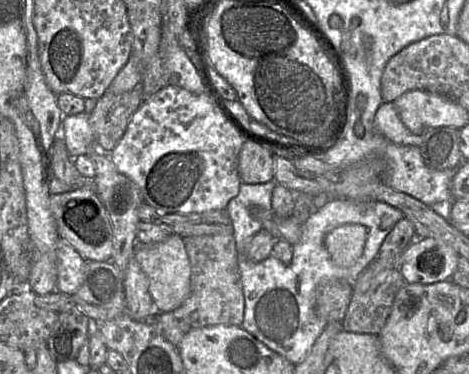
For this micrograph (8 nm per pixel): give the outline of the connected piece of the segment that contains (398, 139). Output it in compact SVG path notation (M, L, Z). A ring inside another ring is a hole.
M383 101L375 115L376 129L388 140L401 145L420 146L421 135L413 134L402 122L393 102Z

